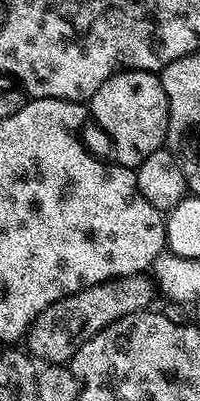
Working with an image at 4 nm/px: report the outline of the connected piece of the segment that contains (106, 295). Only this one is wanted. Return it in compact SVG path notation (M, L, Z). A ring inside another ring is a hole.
M135 273L129 277L115 277L103 281L101 285L91 285L74 295L63 297L34 319L26 334L27 352L49 365L71 362L78 347L98 335L98 331L110 327L110 323L126 315L145 312L151 306L148 304L152 301L152 293L154 294L153 282L144 273Z

